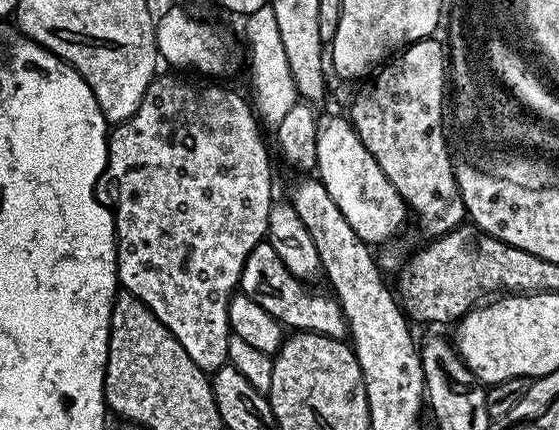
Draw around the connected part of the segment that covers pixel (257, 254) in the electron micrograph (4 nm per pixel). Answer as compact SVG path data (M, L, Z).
M264 240L254 247L251 255L247 255L239 289L251 299L255 299L255 303L259 303L263 311L270 313L282 326L290 330L312 331L322 333L325 337L344 338L347 324L337 298L328 292L316 293L308 287L304 280L297 278L283 265L283 260L279 259L275 248L269 245L268 240Z

